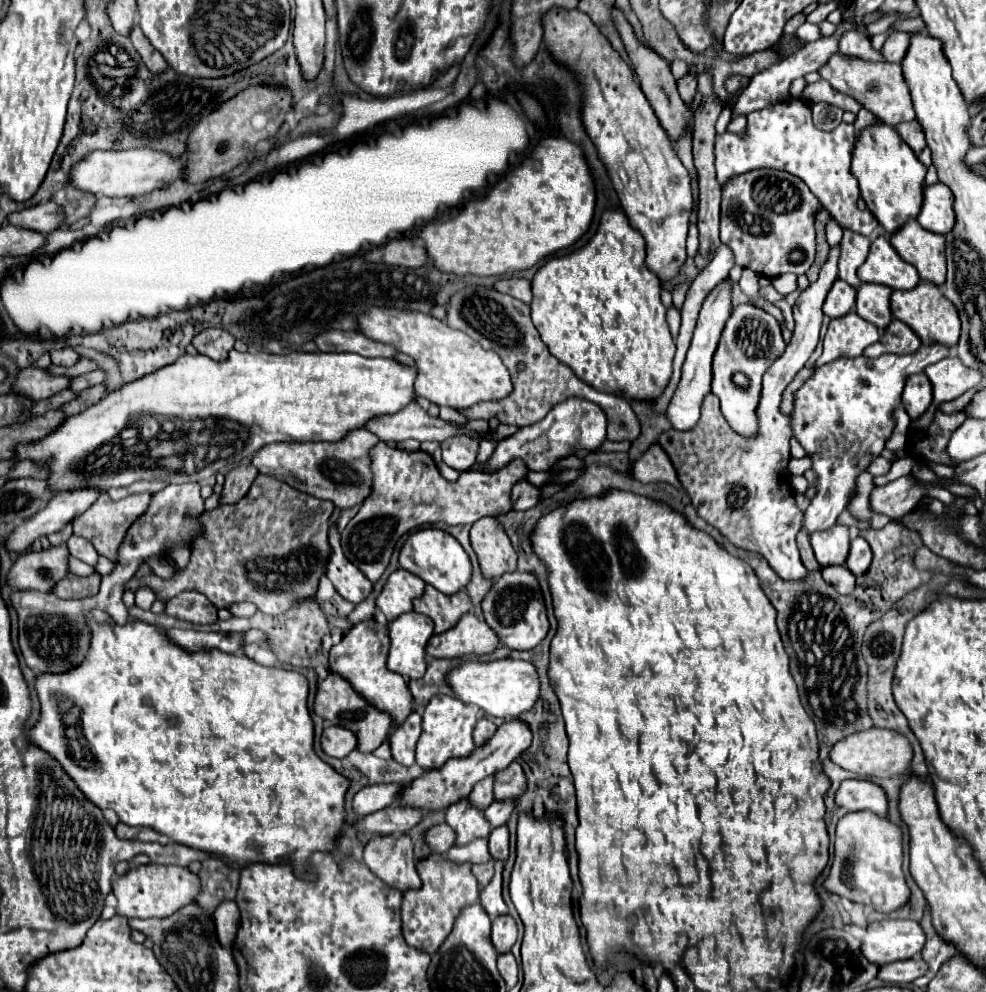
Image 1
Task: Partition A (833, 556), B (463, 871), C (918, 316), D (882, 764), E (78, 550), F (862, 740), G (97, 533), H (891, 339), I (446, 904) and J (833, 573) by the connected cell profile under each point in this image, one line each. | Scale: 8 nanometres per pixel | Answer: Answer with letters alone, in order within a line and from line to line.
A
B I
C
D F
E
G
H
J

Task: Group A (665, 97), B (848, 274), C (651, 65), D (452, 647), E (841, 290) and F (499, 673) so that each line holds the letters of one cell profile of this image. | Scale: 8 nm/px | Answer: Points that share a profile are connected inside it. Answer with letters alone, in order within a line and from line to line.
A C
B
D
E
F

